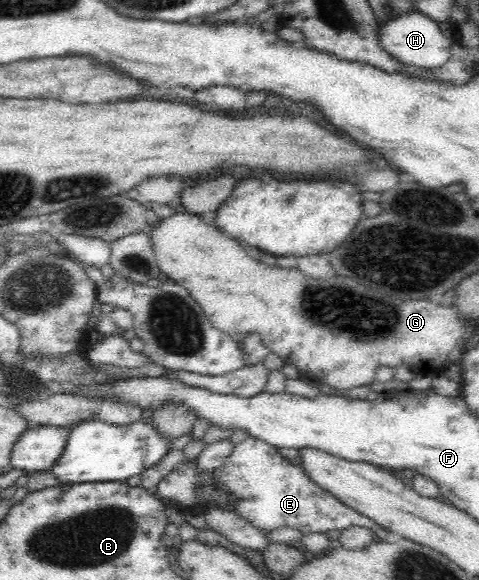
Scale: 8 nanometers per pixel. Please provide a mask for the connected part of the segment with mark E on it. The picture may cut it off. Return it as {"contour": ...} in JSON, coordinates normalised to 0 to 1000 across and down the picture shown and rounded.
{"contour":[[[526,752],[489,767],[472,798],[447,810],[441,821],[443,833],[474,857],[482,881],[551,919],[582,909],[622,910],[633,921],[693,914],[706,919],[735,907],[791,914],[772,893],[660,838],[626,802],[603,798],[572,769]]]}

